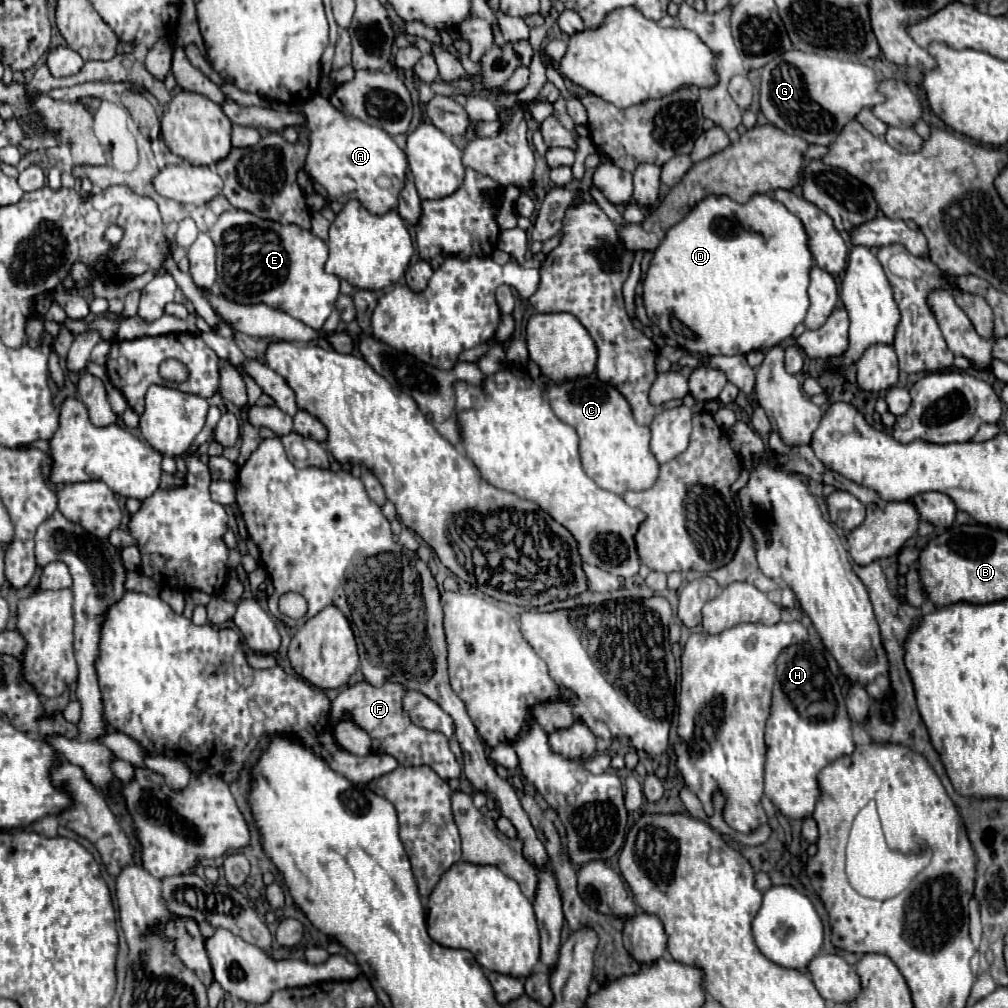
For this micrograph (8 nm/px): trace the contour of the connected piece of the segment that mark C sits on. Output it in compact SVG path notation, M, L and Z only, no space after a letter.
M596 375L552 385L548 401L554 415L572 425L580 437L580 459L588 477L592 477L602 489L622 495L624 491L648 489L658 477L658 461L650 453L650 429L638 425L632 417L628 401L608 383L602 383Z

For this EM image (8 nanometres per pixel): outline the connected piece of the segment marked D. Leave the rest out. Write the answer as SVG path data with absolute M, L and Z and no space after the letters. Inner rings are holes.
M710 195L702 199L680 223L668 229L650 261L642 293L648 319L658 325L664 335L676 339L678 345L682 345L682 349L688 353L746 355L752 349L770 349L790 337L794 327L804 321L808 311L810 303L806 289L808 273L814 261L808 249L808 235L802 221L768 195L754 195L748 201L748 217L744 207L746 205L740 205L726 195ZM750 211L758 215L756 221L752 217L752 223ZM764 213L770 213L770 219L766 219L768 223L764 235L760 235L764 227L760 215Z

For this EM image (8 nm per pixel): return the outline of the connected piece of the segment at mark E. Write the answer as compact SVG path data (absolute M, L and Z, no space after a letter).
M242 209L224 211L208 235L216 245L216 291L222 297L240 305L270 305L320 331L340 293L340 279L324 271L328 247L322 239L298 225L260 219Z

